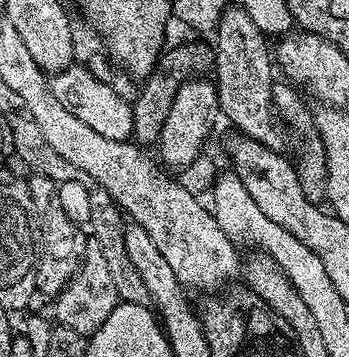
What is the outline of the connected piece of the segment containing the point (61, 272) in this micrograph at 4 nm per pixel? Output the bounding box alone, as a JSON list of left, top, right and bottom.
[26,172,86,296]

